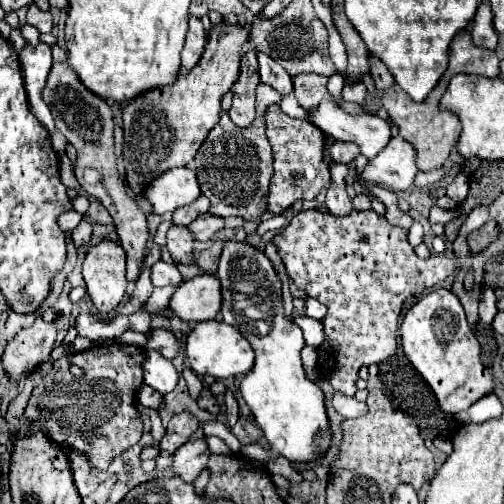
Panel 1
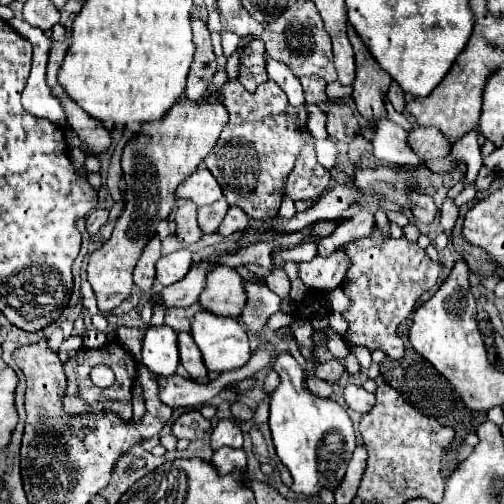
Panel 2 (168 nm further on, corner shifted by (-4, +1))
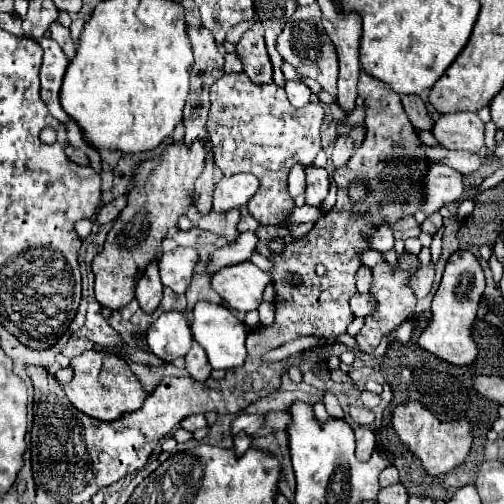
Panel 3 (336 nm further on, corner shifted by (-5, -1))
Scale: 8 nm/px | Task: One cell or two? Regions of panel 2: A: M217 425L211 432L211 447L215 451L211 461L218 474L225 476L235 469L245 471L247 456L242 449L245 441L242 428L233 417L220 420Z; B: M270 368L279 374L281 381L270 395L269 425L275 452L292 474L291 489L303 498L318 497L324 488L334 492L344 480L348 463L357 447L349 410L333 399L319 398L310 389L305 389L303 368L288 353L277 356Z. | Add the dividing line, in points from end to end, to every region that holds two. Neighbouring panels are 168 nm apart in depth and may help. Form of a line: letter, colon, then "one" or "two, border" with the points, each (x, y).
A: two, border (241, 448), (223, 445), (215, 451)
B: one

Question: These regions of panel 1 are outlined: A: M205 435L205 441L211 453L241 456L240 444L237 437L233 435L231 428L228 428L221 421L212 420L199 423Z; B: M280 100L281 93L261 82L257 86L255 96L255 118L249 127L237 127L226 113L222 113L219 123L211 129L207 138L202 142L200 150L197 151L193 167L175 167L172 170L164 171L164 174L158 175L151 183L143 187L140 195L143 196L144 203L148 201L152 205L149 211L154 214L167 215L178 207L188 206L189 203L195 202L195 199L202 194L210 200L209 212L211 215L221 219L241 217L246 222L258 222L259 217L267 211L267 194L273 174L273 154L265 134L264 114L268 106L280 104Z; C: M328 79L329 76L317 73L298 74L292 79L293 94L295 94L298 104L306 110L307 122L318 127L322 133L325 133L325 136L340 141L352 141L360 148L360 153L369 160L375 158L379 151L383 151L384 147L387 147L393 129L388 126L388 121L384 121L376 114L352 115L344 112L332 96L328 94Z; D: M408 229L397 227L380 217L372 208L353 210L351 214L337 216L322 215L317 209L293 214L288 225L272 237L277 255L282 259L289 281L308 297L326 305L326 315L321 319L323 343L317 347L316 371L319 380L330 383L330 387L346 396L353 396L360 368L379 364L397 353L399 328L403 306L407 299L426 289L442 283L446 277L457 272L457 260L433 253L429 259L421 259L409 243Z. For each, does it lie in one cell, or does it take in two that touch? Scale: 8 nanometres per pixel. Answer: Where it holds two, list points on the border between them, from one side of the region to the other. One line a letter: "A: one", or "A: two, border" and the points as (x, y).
A: two, border (205, 437), (207, 435), (218, 436), (229, 448), (239, 452)
B: two, border (193, 166), (197, 180), (201, 193)
C: two, border (332, 100), (324, 98), (306, 111)
D: one

